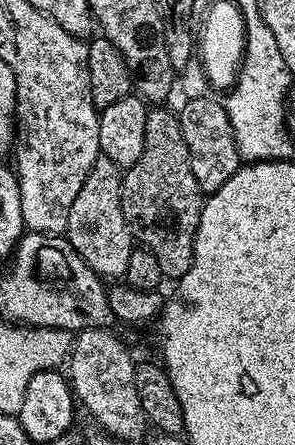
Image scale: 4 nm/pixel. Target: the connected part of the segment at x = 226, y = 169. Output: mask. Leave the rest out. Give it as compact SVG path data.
M187 98L183 107L178 107L181 136L185 136L185 144L189 148L189 164L193 164L193 176L197 176L197 184L204 195L209 196L229 176L239 171L241 159L239 149L233 137L233 128L229 124L229 116L219 100L208 98Z

